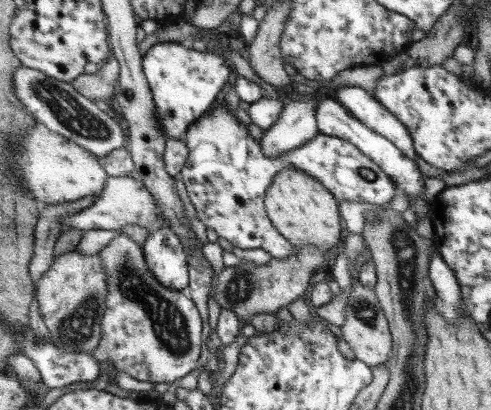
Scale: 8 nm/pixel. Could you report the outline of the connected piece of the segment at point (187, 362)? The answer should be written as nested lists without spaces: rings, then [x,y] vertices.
[[[121,232],[99,252],[105,259],[105,271],[109,275],[109,297],[107,310],[102,319],[103,338],[92,353],[97,357],[97,361],[119,373],[123,371],[139,381],[150,381],[153,384],[171,384],[173,381],[189,375],[191,371],[199,369],[205,317],[197,307],[196,300],[188,291],[167,288],[161,284],[161,280],[149,268],[144,246],[139,245],[135,239],[131,239],[129,234]]]

